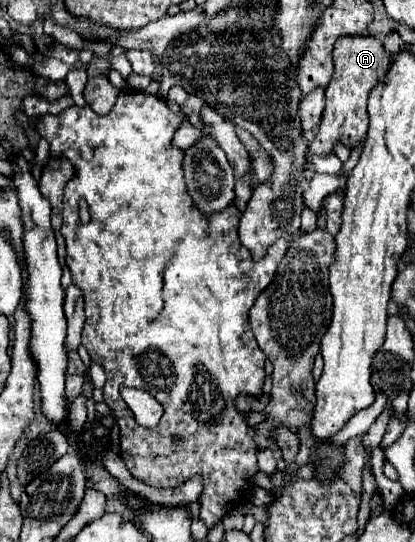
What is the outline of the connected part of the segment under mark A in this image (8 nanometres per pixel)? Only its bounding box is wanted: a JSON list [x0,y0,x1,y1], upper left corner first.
[310,34,394,154]

